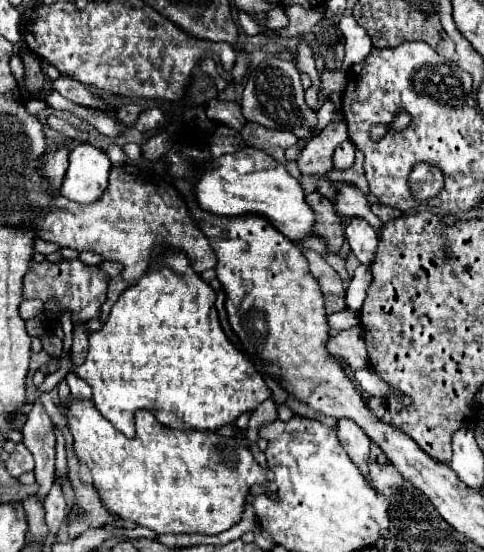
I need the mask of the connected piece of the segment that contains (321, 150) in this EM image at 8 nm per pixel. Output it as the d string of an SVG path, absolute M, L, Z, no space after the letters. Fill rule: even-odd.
M345 120L330 122L320 136L308 140L298 154L298 168L306 176L326 176L332 170L332 152L334 148L348 139L348 128Z

